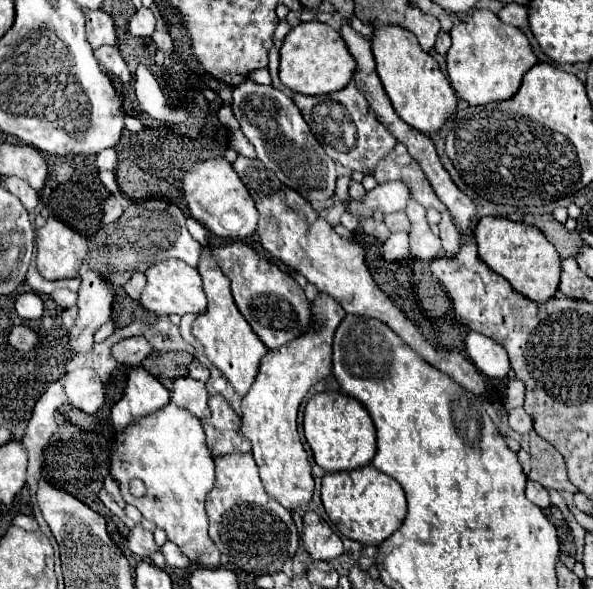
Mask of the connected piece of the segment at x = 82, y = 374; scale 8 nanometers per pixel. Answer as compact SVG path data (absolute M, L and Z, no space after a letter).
M75 369L67 373L61 383L69 401L89 415L93 415L105 401L105 387L99 375L91 369Z

